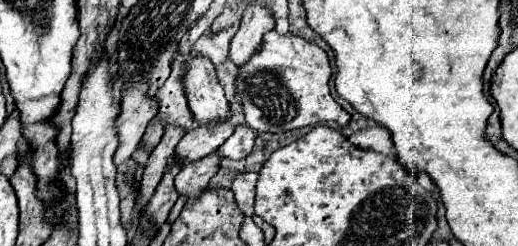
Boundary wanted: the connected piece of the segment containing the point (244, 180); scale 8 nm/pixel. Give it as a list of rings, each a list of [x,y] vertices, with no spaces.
[[[245,171],[245,173],[237,175],[233,179],[233,185],[231,185],[231,191],[235,193],[235,201],[237,201],[239,209],[243,211],[243,215],[247,215],[247,217],[253,217],[255,215],[255,211],[253,211],[255,183],[257,183],[257,173]]]

